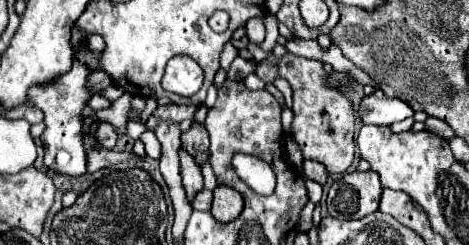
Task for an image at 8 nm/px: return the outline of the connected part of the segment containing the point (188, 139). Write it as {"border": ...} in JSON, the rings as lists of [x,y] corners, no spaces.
{"border":[[[194,122],[192,126],[190,126],[190,130],[186,130],[184,134],[182,134],[182,148],[198,162],[198,164],[202,164],[202,162],[206,162],[208,160],[208,146],[210,146],[210,140],[208,140],[208,132],[206,132],[206,128],[202,126],[202,124],[198,124],[198,122]]]}

